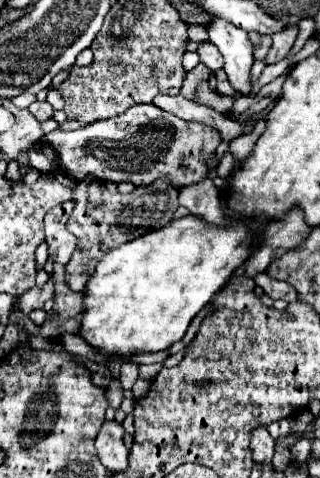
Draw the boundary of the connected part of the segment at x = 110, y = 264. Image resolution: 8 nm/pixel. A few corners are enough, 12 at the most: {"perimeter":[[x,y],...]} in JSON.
{"perimeter":[[200,216],[112,248],[80,336],[158,352],[248,260],[250,228]]}

